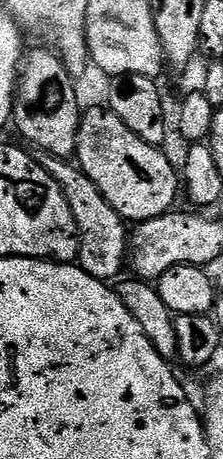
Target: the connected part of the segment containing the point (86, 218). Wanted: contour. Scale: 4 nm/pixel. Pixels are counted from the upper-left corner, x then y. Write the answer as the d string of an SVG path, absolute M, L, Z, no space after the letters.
M38 153L37 163L45 169L59 184L71 212L75 216L77 236L81 240L79 265L91 276L102 280L113 280L113 277L127 266L127 222L111 208L111 204L95 188L93 181L81 171L80 165L64 158L50 154Z

